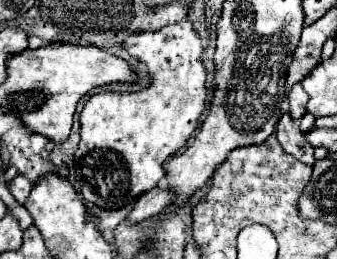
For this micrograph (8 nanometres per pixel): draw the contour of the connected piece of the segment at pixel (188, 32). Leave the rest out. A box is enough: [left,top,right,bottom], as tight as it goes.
[69,21,207,209]

